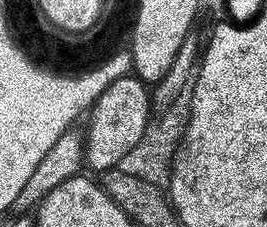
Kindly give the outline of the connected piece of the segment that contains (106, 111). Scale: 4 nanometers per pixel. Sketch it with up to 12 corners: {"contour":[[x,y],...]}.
{"contour":[[133,75],[88,110],[85,164],[118,168],[152,123],[152,93]]}

